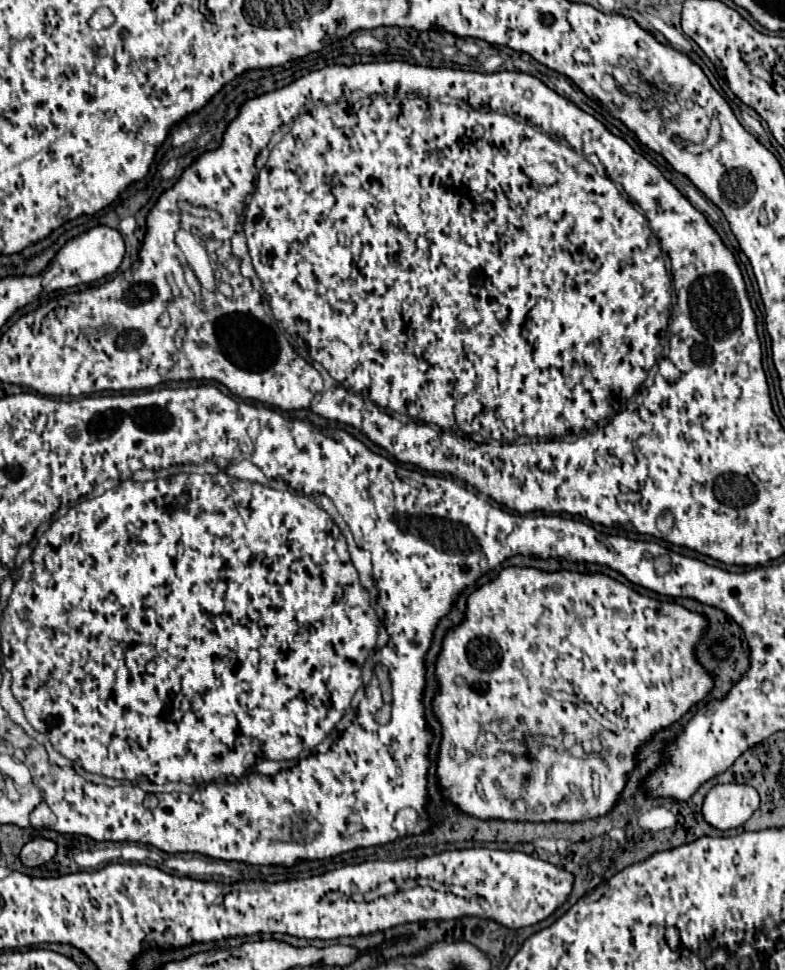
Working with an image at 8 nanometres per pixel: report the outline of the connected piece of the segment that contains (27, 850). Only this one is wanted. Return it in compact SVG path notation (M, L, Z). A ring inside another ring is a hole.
M35 838L23 846L23 850L19 852L19 860L27 868L37 868L49 862L55 856L55 850L57 850L55 842L45 838Z

